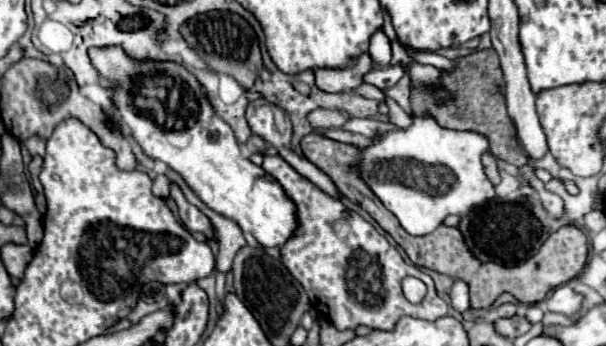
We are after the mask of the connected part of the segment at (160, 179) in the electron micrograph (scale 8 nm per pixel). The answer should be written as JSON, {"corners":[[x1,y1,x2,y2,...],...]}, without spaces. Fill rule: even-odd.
{"corners":[[156,176,154,180,154,186,152,186,152,192,160,198,168,198,168,192,170,192,170,182,166,176]]}

